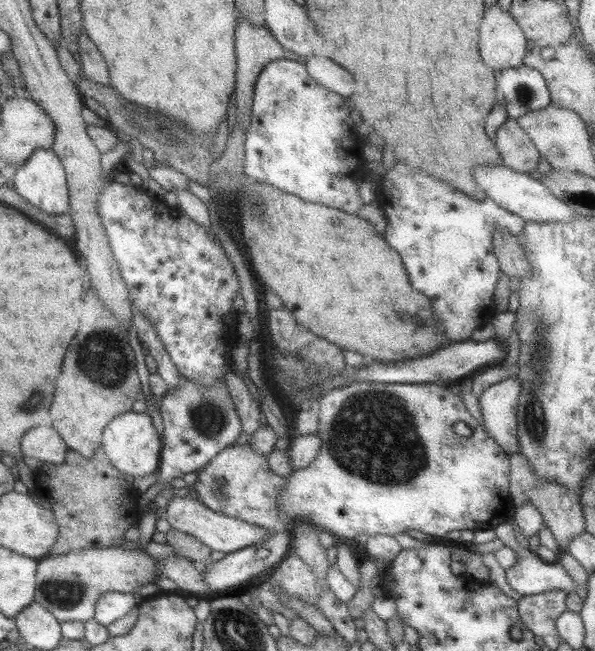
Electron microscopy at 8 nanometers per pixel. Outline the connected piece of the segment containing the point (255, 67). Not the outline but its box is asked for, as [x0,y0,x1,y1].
[234,18,285,133]

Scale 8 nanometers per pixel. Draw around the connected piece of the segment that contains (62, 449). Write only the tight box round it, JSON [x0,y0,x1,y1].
[19,426,68,464]

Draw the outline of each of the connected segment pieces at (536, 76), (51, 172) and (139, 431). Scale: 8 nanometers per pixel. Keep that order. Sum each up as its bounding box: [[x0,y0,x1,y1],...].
[[496,64,551,119],[13,149,69,215],[100,410,161,478]]

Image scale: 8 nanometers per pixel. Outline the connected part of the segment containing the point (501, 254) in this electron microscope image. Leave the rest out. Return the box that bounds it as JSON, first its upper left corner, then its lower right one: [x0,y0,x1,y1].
[491,230,529,281]

